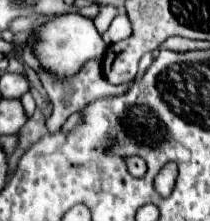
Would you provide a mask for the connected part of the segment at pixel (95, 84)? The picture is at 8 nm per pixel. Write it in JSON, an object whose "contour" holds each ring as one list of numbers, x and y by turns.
{"contour":[[91,60,87,62,87,66,83,66,83,70,75,76,75,78,69,78,67,82,51,82,51,78,47,78,47,74,41,74,43,78,43,88,47,92,47,96,51,98,53,102,53,114,45,120,45,126,49,132,59,132,63,122,73,114,73,112,79,112,83,110,87,104,99,100,99,98,107,98,107,96,119,96,123,94,129,86,129,84,121,84,121,86,113,86,111,82,107,82,107,78,104,77,102,71,102,61,101,60]]}

